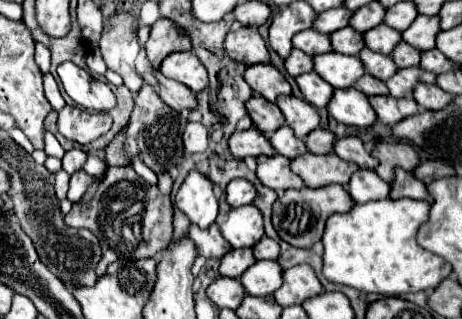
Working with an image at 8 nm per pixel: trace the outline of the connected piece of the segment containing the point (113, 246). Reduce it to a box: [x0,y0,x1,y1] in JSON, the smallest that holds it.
[64,167,172,277]

